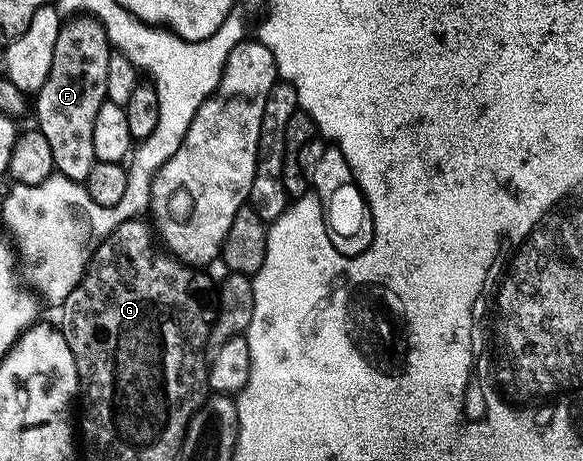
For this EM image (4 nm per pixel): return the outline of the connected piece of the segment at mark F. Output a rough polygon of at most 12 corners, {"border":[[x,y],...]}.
{"border":[[92,16],[55,41],[36,129],[53,169],[84,183],[96,164],[111,43]]}

